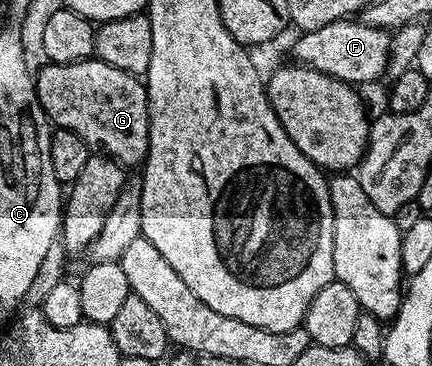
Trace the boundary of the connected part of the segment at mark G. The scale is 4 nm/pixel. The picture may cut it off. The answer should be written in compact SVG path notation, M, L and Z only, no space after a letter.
M93 56L85 62L58 64L48 62L35 75L36 95L44 113L53 127L69 130L78 136L93 151L102 152L125 168L139 167L148 156L148 88L137 75L122 72L122 68L110 68Z

